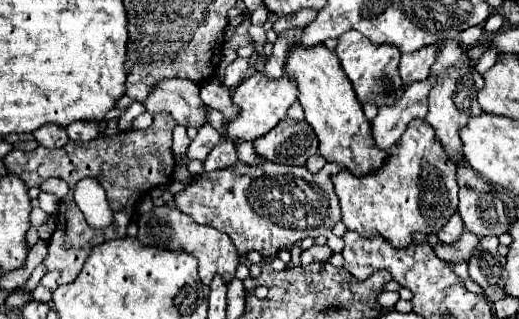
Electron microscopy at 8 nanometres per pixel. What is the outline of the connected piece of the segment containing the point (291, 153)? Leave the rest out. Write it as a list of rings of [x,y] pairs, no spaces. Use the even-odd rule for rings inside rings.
[[[285,117],[275,129],[259,137],[253,143],[255,151],[273,161],[287,165],[305,165],[305,161],[317,153],[319,141],[307,121],[293,121]]]

